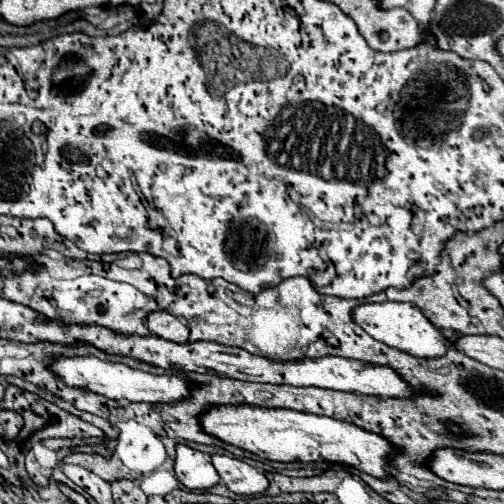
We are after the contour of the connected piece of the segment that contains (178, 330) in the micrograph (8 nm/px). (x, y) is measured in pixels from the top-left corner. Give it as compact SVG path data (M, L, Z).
M164 310L150 312L146 316L146 326L152 334L166 338L166 340L176 340L176 342L186 342L188 334L190 334L188 326L182 320L178 320L176 316L172 316Z

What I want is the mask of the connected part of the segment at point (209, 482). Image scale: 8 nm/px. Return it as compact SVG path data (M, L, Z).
M176 446L176 478L190 490L208 490L220 482L216 468L210 462L208 454L202 454L190 446Z

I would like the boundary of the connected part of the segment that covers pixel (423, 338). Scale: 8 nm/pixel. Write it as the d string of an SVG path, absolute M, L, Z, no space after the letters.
M382 302L382 304L360 304L354 308L352 312L352 318L354 322L364 328L372 338L392 346L392 348L398 348L402 352L408 352L412 356L418 356L418 358L438 358L442 356L450 346L452 342L456 340L456 334L450 334L450 336L444 336L442 332L438 332L428 320L426 316L412 304L402 304L402 302Z

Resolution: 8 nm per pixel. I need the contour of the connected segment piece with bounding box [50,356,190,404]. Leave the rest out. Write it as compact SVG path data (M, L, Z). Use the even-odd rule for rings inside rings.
M56 356L54 362L50 364L50 368L68 386L88 388L88 390L98 392L98 394L102 394L106 398L112 398L112 400L126 398L130 402L150 402L150 404L176 402L176 400L188 398L188 392L190 392L190 384L182 376L156 376L156 374L148 374L148 372L142 372L142 370L134 370L126 364L100 360L96 356L74 356L74 358Z

